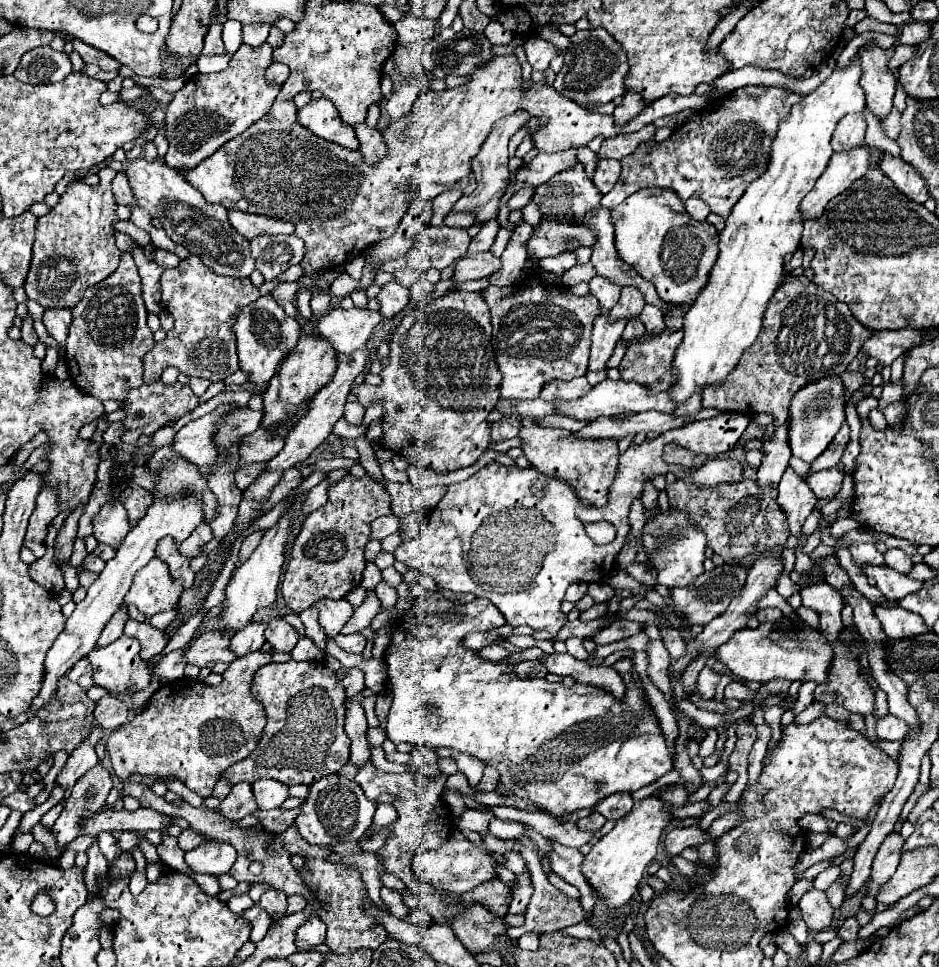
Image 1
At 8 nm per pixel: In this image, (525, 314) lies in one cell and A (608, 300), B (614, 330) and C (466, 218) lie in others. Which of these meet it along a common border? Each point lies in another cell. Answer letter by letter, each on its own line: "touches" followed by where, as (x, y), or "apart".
A: touches (596, 299)
B: touches (590, 341)
C: apart

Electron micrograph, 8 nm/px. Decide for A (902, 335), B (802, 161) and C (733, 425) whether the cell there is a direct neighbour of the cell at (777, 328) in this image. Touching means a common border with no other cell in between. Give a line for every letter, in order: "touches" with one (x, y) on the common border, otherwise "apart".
A: touches (866, 340)
B: touches (749, 345)
C: touches (737, 412)

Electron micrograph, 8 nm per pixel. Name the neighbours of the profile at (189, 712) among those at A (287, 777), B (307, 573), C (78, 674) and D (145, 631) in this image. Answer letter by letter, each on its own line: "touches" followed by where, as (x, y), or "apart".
A: touches (263, 714)
B: apart
C: apart
D: apart

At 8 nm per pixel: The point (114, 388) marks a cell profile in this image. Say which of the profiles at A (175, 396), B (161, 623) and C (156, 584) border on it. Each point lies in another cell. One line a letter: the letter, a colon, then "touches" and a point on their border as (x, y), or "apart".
A: touches (129, 391)
B: apart
C: apart

